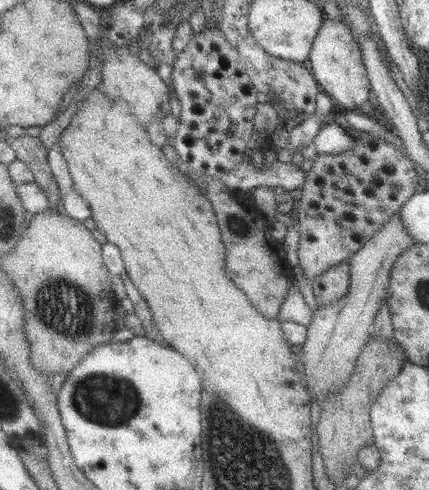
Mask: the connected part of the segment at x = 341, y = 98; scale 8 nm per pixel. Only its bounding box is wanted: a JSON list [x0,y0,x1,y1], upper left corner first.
[307,19,369,110]

